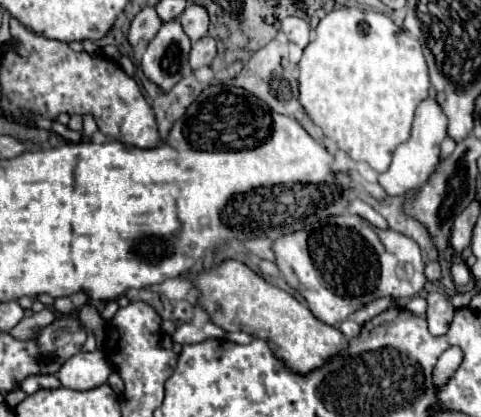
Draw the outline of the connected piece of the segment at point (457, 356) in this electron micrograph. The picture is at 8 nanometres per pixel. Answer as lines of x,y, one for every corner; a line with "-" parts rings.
449,347
437,361
435,369
433,369
433,385
435,387
443,387
457,371
457,367
461,365
463,353
459,347

